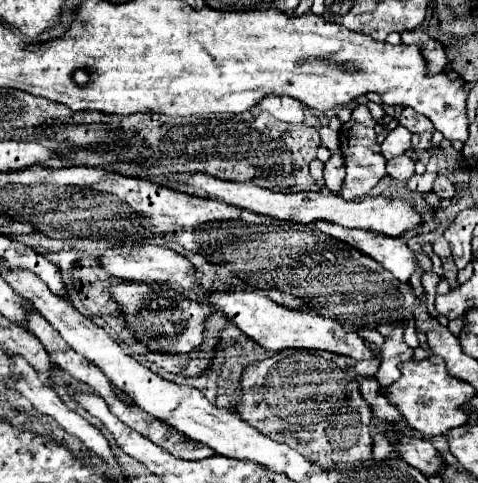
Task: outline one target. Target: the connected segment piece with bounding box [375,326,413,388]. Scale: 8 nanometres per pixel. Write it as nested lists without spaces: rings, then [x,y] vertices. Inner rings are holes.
[[[381,326],[379,332],[385,336],[385,344],[381,348],[381,366],[375,374],[375,380],[381,384],[381,388],[387,388],[397,378],[401,378],[399,364],[407,362],[413,350],[403,342],[403,328]]]

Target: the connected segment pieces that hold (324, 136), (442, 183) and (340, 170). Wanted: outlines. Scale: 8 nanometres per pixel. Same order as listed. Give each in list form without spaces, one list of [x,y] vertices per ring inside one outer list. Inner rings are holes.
[[[323,126],[323,128],[319,130],[319,134],[321,134],[321,144],[323,144],[325,148],[329,148],[331,152],[339,148],[339,134],[337,134],[335,130],[329,130],[329,126]]]
[[[439,174],[439,176],[435,178],[435,182],[433,182],[433,192],[435,192],[439,198],[451,200],[451,198],[455,196],[455,186],[453,186],[453,182],[449,180],[449,176]]]
[[[333,152],[331,158],[325,162],[325,186],[333,192],[339,192],[341,188],[341,182],[345,178],[345,162],[343,162],[343,156],[341,152]]]

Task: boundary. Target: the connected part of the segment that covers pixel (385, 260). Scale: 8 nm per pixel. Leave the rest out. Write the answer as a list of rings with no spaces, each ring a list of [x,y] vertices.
[[[319,220],[317,224],[309,224],[309,226],[321,230],[323,234],[335,240],[347,242],[349,246],[357,248],[363,254],[369,254],[401,282],[409,282],[409,276],[417,270],[417,260],[407,248],[407,238],[381,236],[369,230],[349,230],[349,228],[341,228],[339,224],[325,224],[325,220]]]

